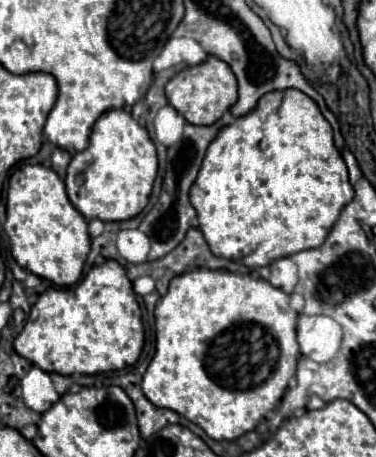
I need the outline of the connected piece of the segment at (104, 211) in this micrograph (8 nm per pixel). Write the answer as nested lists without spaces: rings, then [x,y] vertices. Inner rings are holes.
[[[109,110],[95,122],[89,148],[73,156],[67,168],[65,184],[67,184],[69,200],[87,220],[99,218],[103,222],[119,222],[119,220],[129,220],[137,216],[139,210],[147,206],[155,176],[157,176],[157,152],[147,130],[139,126],[127,110]]]

